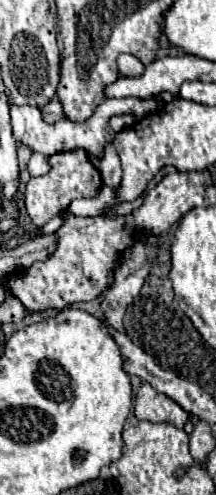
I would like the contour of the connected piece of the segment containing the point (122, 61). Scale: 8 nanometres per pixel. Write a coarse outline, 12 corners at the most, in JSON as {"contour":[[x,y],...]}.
{"contour":[[130,53],[118,57],[122,75],[134,77],[144,71],[138,57]]}

